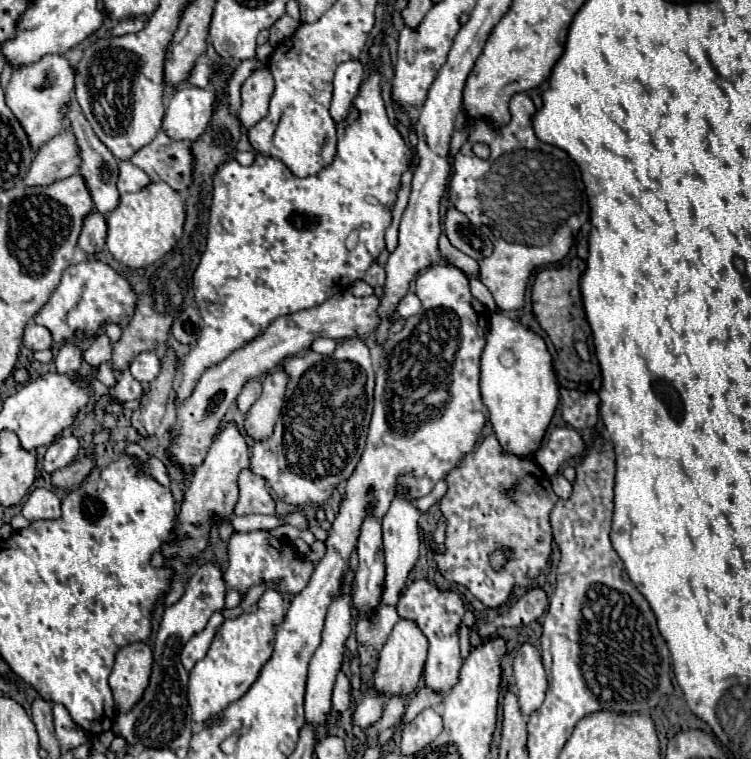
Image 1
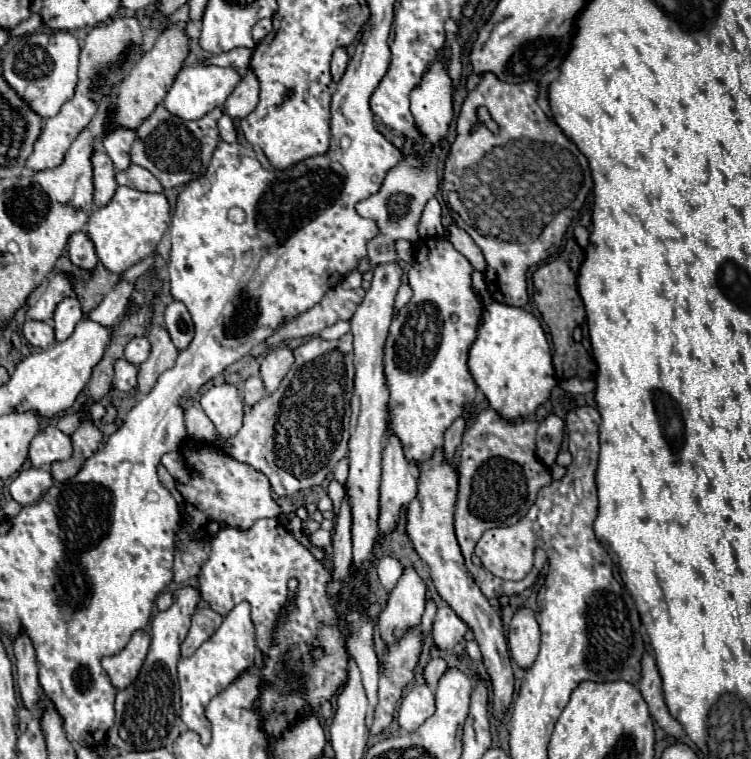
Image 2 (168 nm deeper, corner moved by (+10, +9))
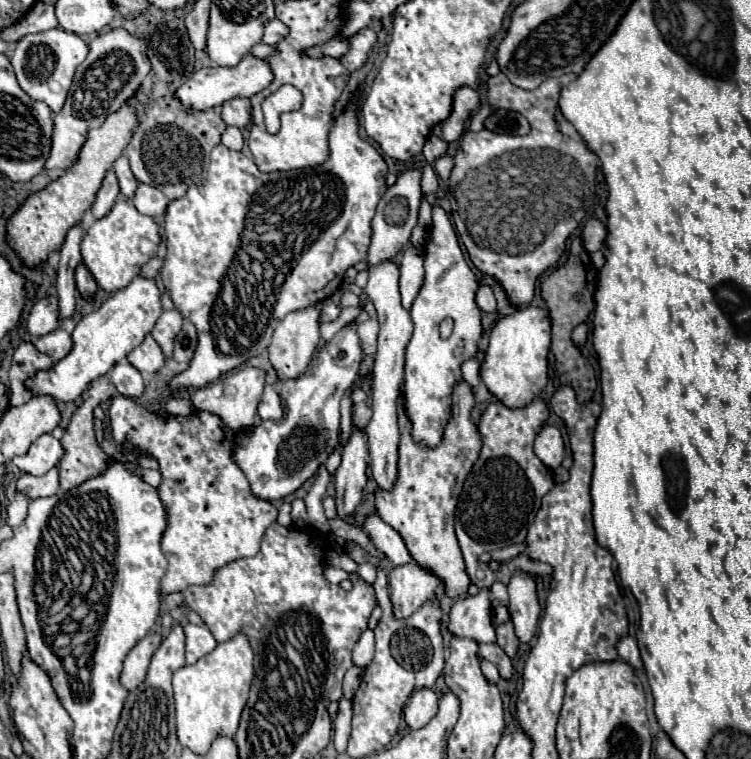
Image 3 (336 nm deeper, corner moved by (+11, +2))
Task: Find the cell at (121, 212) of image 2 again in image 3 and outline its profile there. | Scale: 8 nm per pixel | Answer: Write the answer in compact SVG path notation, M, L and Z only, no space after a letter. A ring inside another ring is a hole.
M119 199L109 215L93 221L93 225L87 229L87 235L81 243L83 265L89 269L89 273L103 291L115 293L117 289L129 285L129 281L139 275L141 267L157 255L159 241L159 225L151 217L141 215L131 201Z

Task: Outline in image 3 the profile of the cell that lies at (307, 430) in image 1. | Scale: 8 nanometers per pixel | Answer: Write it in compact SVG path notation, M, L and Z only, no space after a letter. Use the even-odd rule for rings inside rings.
M349 323L319 349L317 359L311 361L305 373L283 381L279 391L287 411L283 419L263 421L253 433L239 435L233 457L247 475L255 497L279 501L297 491L313 473L317 473L319 465L327 461L339 441L339 401L345 389L357 379L361 359L363 351L357 327L355 323Z

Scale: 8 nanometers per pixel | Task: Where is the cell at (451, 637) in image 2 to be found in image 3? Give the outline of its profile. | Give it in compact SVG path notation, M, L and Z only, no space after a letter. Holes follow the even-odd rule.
M481 587L477 595L457 599L451 609L451 633L469 637L479 643L495 643L493 607L489 601L489 589Z

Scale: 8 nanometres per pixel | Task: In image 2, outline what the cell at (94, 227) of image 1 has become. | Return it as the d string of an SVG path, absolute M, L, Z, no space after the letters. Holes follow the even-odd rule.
M74 232L68 240L68 258L72 260L72 264L84 268L84 270L92 270L98 262L96 258L96 250L94 244L90 242L86 232Z

